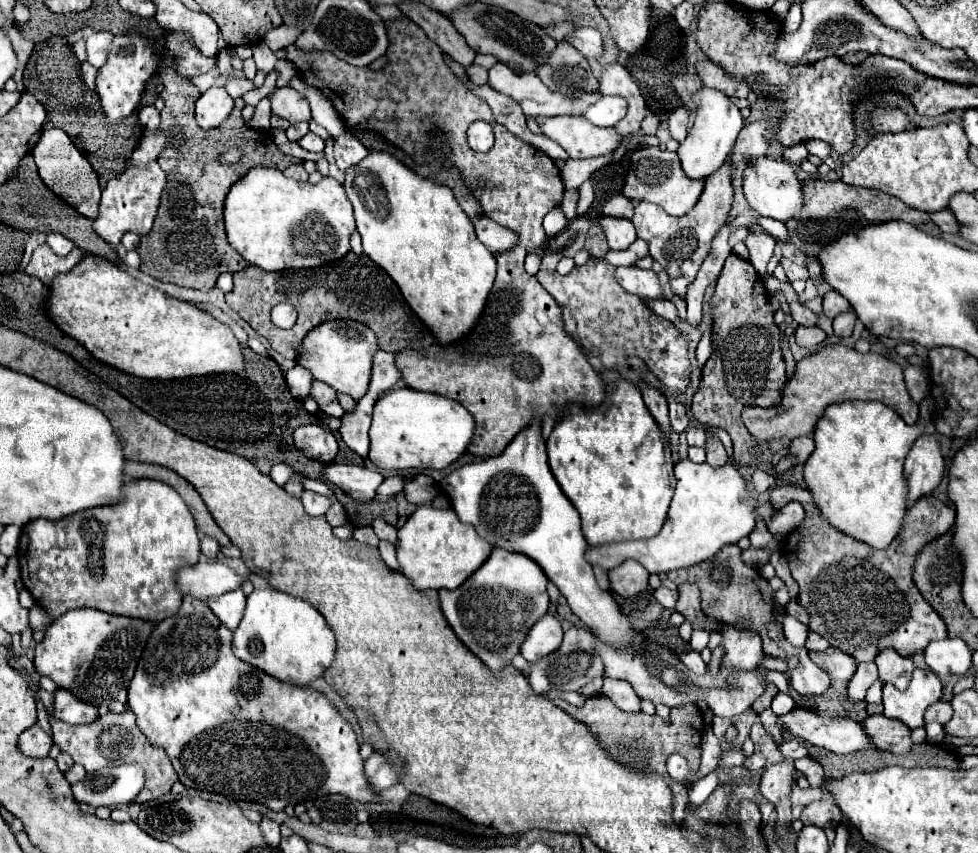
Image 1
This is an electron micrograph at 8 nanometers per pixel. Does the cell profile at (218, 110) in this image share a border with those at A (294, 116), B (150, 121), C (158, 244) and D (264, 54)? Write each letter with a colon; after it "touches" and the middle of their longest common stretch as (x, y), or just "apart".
A: apart
B: apart
C: touches (196, 121)
D: apart

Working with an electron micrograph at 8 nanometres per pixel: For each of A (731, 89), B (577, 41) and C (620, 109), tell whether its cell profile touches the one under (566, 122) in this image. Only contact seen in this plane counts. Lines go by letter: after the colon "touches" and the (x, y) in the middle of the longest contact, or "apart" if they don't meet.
A: apart
B: apart
C: touches (594, 124)

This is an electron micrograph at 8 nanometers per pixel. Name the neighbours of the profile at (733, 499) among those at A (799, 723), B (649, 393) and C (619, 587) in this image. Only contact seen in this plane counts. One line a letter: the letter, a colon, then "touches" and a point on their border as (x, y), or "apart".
A: apart
B: apart
C: touches (634, 560)

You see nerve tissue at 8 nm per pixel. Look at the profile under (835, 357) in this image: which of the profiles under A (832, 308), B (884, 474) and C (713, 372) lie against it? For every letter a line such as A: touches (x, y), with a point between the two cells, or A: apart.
A: apart
B: touches (869, 401)
C: touches (762, 408)

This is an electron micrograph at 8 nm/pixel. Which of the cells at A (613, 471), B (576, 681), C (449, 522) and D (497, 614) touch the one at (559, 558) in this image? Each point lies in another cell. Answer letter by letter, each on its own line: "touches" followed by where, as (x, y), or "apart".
A: touches (565, 494)
B: touches (589, 629)
C: touches (472, 526)
D: touches (526, 556)

